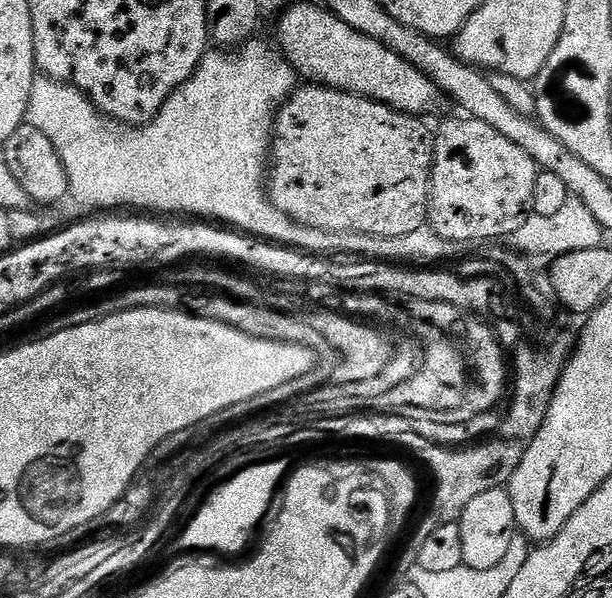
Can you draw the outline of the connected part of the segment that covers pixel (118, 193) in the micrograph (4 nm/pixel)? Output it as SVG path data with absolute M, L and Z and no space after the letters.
M259 38L248 39L238 49L208 50L193 78L171 94L155 119L142 126L120 123L118 119L104 115L78 87L46 77L35 80L26 122L31 123L33 129L41 129L41 133L53 141L53 149L57 149L69 177L70 198L87 207L136 207L134 210L139 213L168 211L171 217L198 217L226 225L246 236L320 257L362 257L367 261L396 265L439 265L442 259L457 251L456 244L438 235L430 225L405 233L405 237L322 231L306 227L273 206L267 193L267 180L275 117L297 90L297 76L287 56Z

